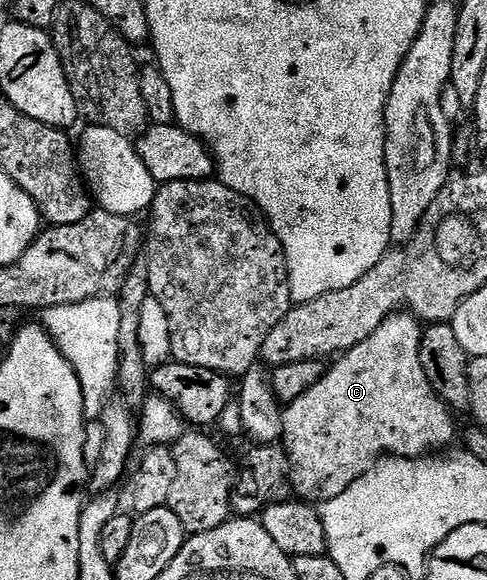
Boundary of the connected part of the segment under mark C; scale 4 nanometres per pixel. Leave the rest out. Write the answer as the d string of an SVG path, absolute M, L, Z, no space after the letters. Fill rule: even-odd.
M394 312L363 344L344 351L334 361L338 362L326 369L315 388L284 407L281 436L289 457L289 482L298 499L310 504L326 502L347 492L379 458L424 458L430 452L442 451L439 449L451 445L456 438L458 441L459 426L457 430L454 411L431 388L423 372L423 360L419 360L422 329L422 323L412 314Z

